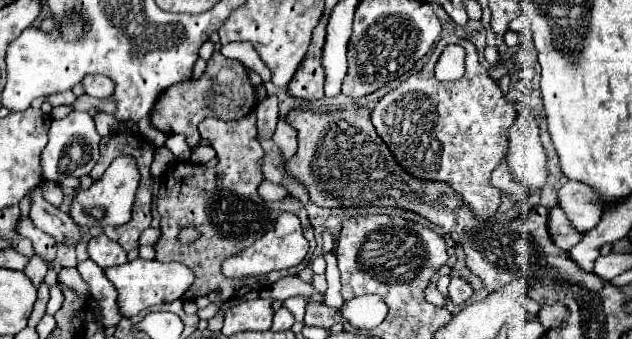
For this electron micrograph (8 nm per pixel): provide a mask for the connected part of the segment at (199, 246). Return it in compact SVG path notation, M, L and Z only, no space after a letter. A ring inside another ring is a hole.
M248 114L236 122L222 122L218 118L206 118L200 124L200 134L204 140L212 142L216 148L218 164L214 168L206 168L194 162L174 162L160 180L158 192L158 212L162 216L160 230L162 242L156 244L156 258L162 262L180 262L194 270L196 280L190 286L186 300L194 300L196 296L208 296L212 304L224 304L226 300L242 294L244 280L226 280L222 278L220 264L226 256L240 252L258 240L266 230L272 228L276 218L284 212L294 212L300 222L306 240L310 242L310 250L316 248L314 228L308 220L306 210L296 198L286 198L282 202L266 202L258 196L256 188L264 180L262 162L264 150L256 138L256 114ZM182 228L196 228L200 236L192 244L180 244L178 234Z

